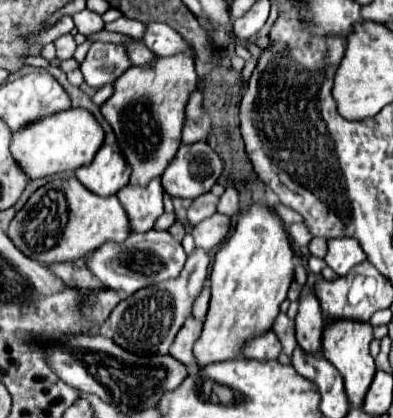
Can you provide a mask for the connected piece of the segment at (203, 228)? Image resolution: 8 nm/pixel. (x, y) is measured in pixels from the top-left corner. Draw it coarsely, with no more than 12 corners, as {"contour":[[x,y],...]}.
{"contour":[[213,214],[193,226],[195,246],[211,252],[231,220]]}

